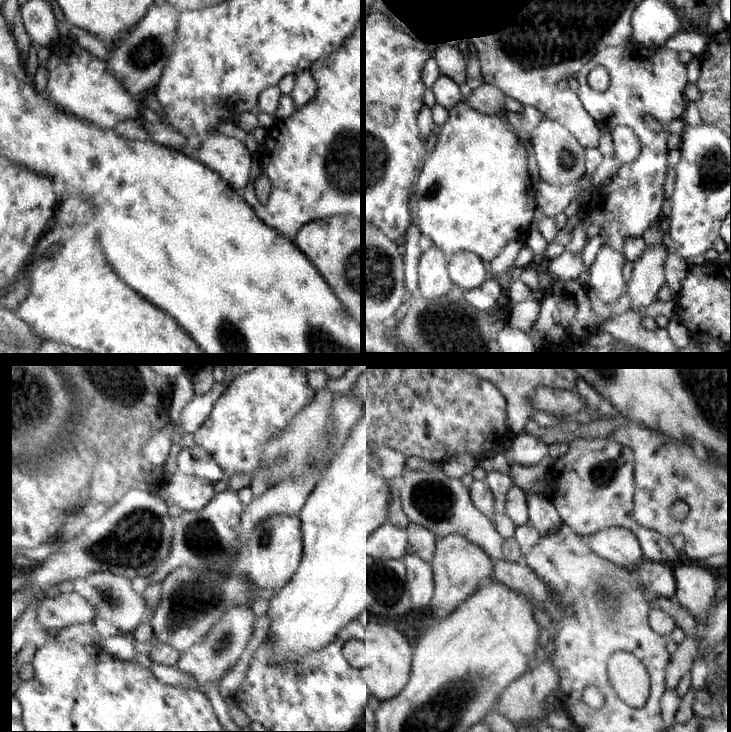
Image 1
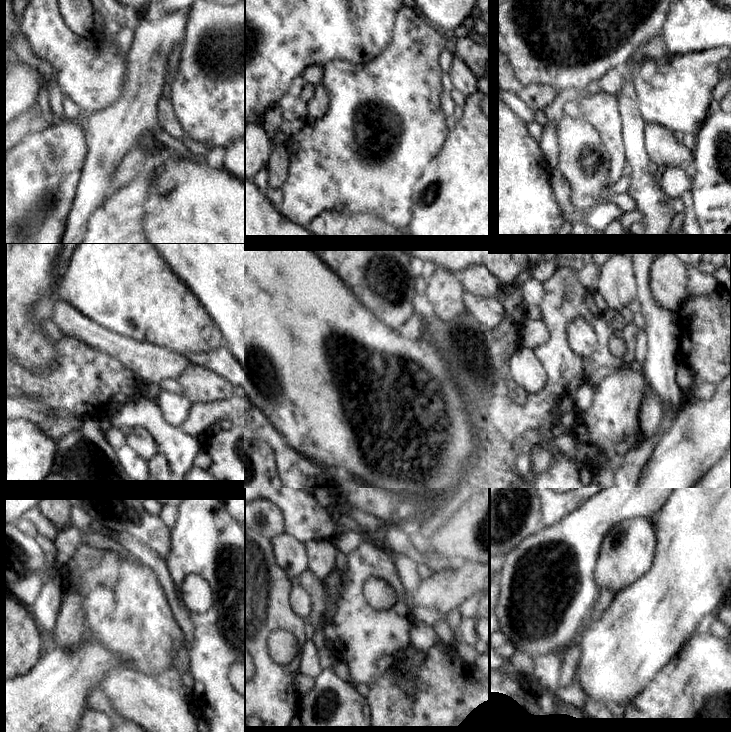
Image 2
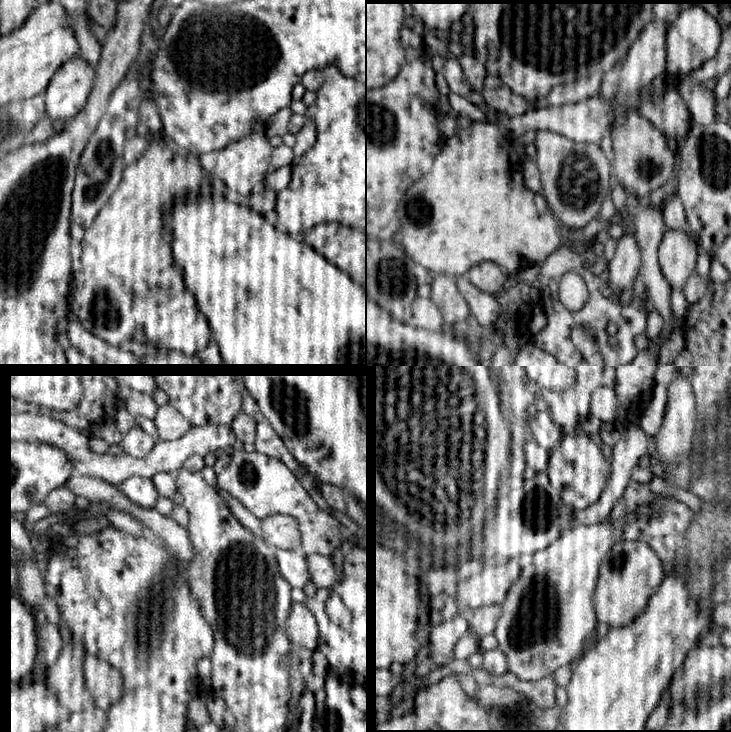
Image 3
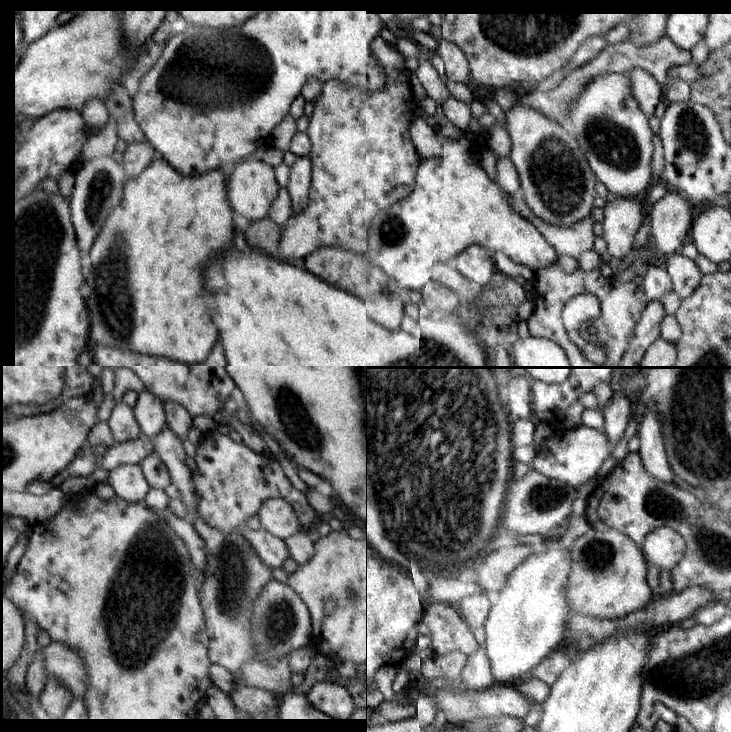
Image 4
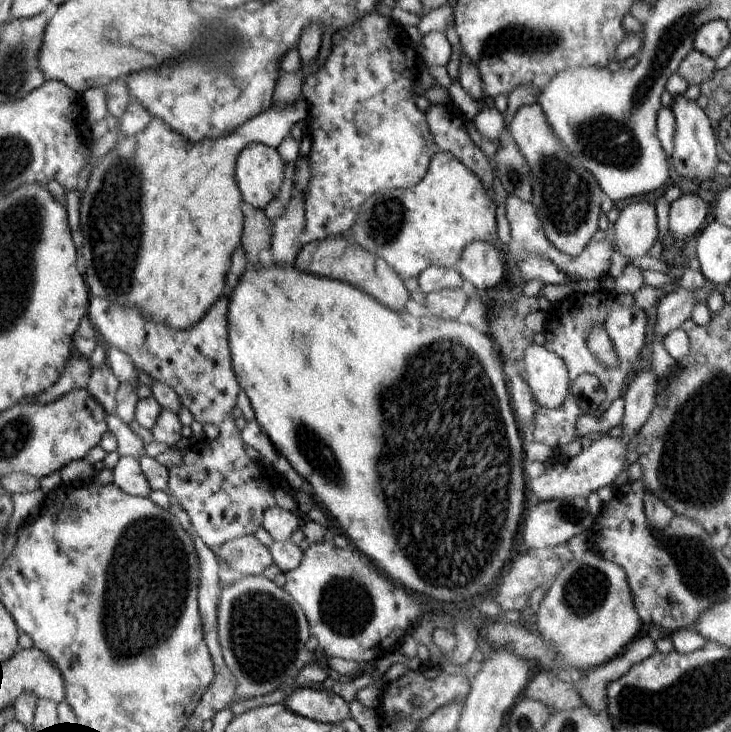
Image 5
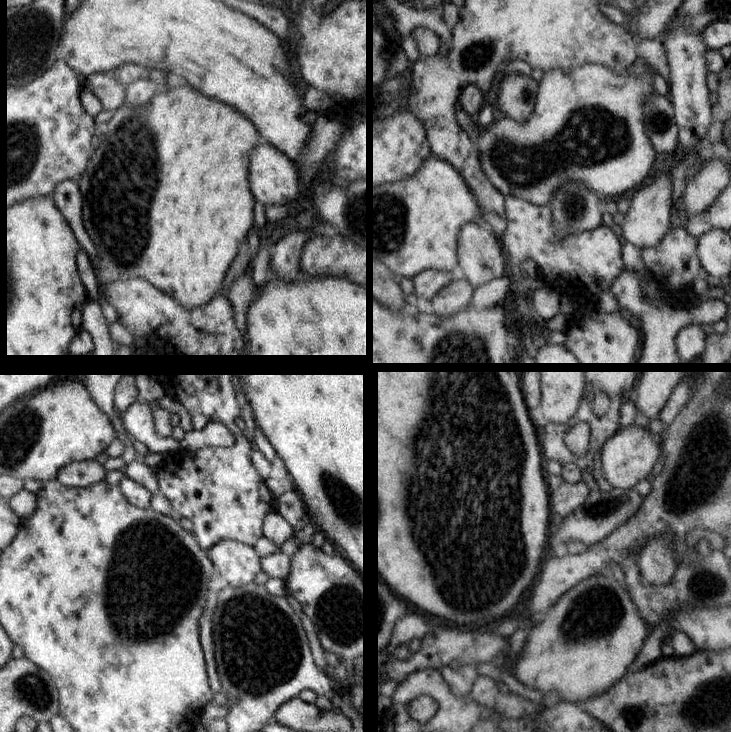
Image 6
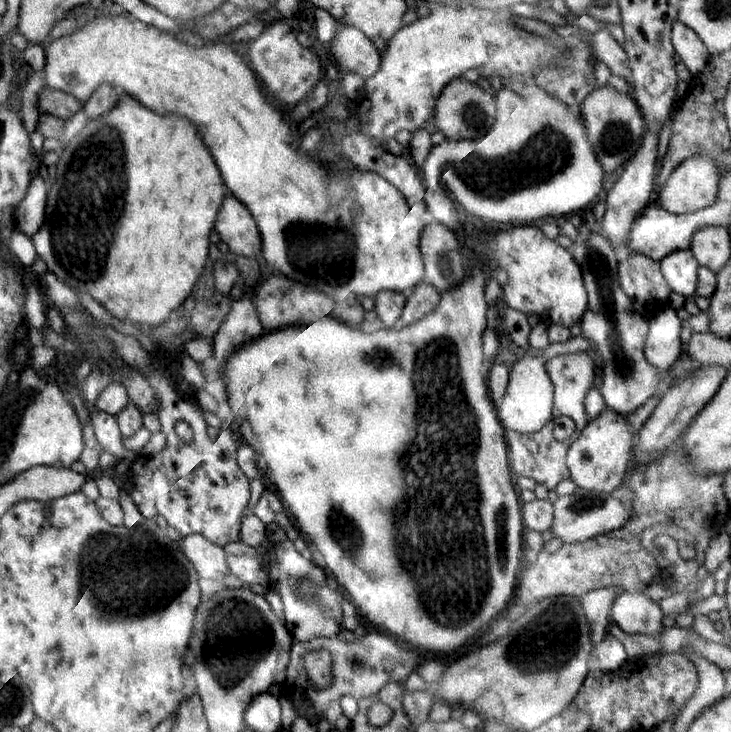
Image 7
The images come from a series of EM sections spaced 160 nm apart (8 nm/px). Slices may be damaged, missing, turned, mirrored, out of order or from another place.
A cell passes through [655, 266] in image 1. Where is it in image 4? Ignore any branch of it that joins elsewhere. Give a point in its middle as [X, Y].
[671, 219]

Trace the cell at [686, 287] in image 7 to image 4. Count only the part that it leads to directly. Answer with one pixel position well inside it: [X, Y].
[715, 232]

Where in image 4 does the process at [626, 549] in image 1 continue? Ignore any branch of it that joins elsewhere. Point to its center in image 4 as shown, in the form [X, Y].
[276, 516]

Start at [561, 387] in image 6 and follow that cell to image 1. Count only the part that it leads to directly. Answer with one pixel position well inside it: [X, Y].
[514, 344]

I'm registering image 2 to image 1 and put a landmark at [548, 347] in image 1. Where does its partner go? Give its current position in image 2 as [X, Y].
[552, 366]

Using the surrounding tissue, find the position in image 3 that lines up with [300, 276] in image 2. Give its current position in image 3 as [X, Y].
[299, 268]

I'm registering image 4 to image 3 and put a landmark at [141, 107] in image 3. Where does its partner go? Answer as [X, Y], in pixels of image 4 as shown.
[140, 133]

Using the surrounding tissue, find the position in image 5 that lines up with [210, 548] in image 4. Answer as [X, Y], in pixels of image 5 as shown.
[209, 552]

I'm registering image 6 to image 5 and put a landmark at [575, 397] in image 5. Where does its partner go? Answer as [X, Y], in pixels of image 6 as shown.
[587, 402]

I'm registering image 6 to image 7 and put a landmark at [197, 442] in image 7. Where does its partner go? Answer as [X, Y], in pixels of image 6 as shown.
[229, 427]

